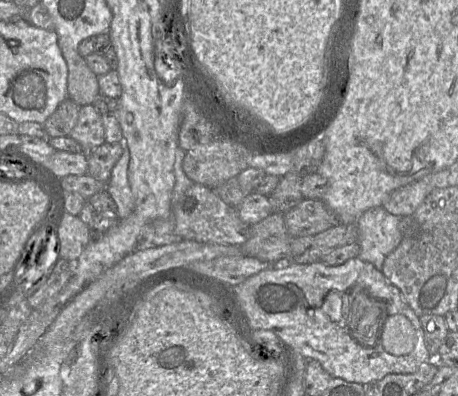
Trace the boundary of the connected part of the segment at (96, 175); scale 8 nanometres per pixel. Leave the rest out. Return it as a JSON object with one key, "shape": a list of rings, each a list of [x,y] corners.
{"shape":[[[103,143],[87,154],[87,174],[94,179],[107,183],[110,179],[112,169],[121,157],[124,143]]]}

